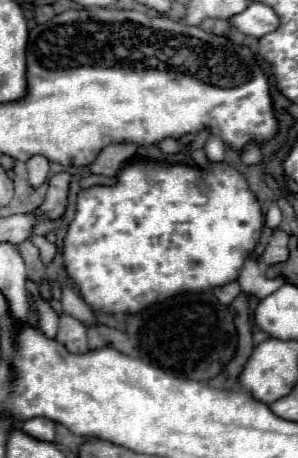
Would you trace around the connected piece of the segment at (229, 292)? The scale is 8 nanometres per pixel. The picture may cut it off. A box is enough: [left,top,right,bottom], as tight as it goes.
[214,282,240,306]

